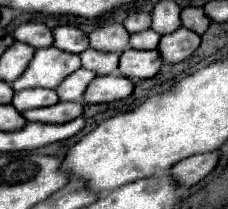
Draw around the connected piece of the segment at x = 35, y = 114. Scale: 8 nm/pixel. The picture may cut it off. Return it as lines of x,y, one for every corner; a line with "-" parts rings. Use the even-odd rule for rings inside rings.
58,102
56,106
48,108
34,108
24,112
24,118
30,122
46,122
46,124
62,124
70,122
72,118
78,118
82,114
82,104
80,102

